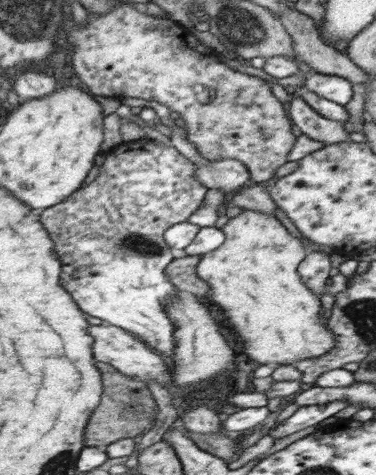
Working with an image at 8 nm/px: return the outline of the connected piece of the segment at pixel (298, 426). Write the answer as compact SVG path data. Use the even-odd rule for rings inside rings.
M347 400L329 402L327 405L309 405L300 407L291 417L284 419L277 426L268 432L274 439L287 437L297 433L306 427L317 426L327 418L334 417L336 413L348 407Z

